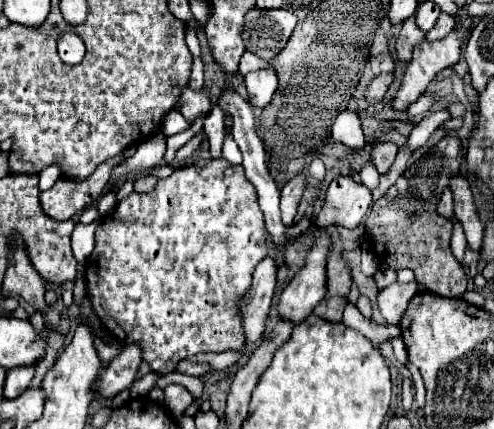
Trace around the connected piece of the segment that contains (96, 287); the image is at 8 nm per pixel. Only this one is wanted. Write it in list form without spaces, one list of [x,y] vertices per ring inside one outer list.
[[[210,158],[210,160],[198,160],[194,164],[176,166],[174,172],[160,180],[156,190],[148,194],[132,192],[126,200],[122,200],[116,210],[102,220],[102,224],[96,230],[96,248],[86,260],[86,290],[92,300],[92,306],[96,314],[100,316],[102,324],[106,326],[106,332],[120,340],[122,344],[140,342],[144,360],[152,366],[158,374],[174,372],[176,364],[184,358],[196,356],[200,352],[226,352],[226,350],[240,350],[244,346],[244,332],[240,328],[240,316],[236,316],[236,300],[248,290],[248,284],[252,282],[252,272],[256,264],[268,254],[266,250],[266,226],[264,226],[264,214],[258,204],[256,188],[246,178],[242,166],[234,166],[226,162],[224,158]]]

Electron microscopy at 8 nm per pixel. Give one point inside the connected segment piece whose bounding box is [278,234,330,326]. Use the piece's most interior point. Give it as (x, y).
(306, 289)

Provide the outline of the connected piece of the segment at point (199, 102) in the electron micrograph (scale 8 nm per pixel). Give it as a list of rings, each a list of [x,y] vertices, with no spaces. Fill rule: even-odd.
[[[190,88],[184,90],[184,100],[180,100],[178,112],[184,114],[188,122],[194,122],[198,114],[204,114],[204,106],[208,106],[208,94],[202,92],[192,92]]]

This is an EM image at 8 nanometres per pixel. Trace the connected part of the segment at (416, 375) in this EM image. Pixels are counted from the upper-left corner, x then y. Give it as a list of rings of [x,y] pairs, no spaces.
[[[408,362],[406,366],[412,374],[412,380],[415,386],[415,401],[417,406],[422,409],[426,403],[426,390],[423,383],[422,376],[417,367],[415,367],[411,362]]]

